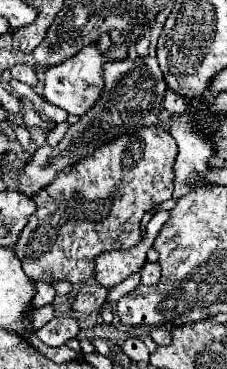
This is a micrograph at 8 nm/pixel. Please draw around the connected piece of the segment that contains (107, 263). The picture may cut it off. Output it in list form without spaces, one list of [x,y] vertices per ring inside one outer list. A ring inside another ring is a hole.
[[[159,211],[157,215],[153,215],[151,221],[147,223],[147,235],[143,237],[143,241],[137,247],[127,249],[127,251],[101,253],[95,259],[95,279],[105,287],[115,287],[121,281],[125,281],[131,273],[135,273],[145,263],[145,255],[151,249],[151,245],[153,245],[159,229],[167,221],[167,217],[169,217],[167,211]]]

